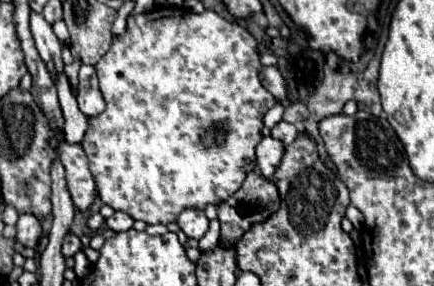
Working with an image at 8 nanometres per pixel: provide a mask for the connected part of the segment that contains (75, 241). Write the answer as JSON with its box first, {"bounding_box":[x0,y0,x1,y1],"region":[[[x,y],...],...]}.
{"bounding_box":[63,234,81,256],"region":[[[67,234],[63,240],[63,256],[75,256],[81,250],[81,240],[75,234]]]}

